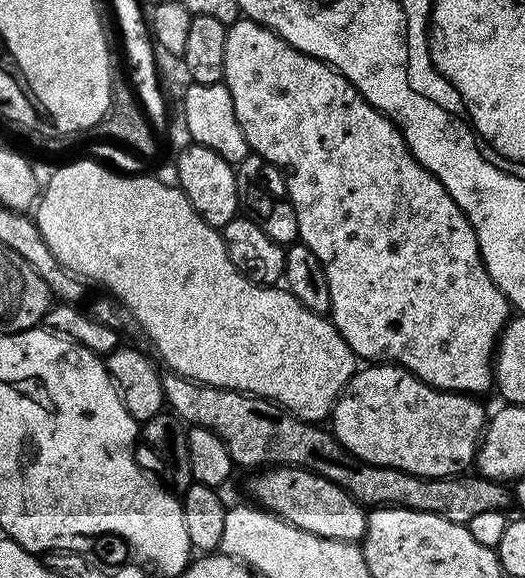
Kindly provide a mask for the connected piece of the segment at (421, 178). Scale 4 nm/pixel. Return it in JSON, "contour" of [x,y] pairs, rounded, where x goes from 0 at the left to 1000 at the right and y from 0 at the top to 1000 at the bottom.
{"contour":[[[457,33],[432,45],[432,59],[429,61],[429,130],[423,145],[430,147],[436,164],[444,164],[444,192],[451,192],[451,213],[459,213],[459,227],[470,242],[470,256],[476,263],[499,272],[510,287],[526,285],[535,298],[547,304],[547,329],[543,339],[552,348],[558,365],[566,372],[566,393],[570,394],[570,417],[589,427],[589,434],[596,434],[596,441],[604,441],[604,448],[611,448],[611,462],[619,462],[619,483],[627,483],[627,517],[630,519],[629,554],[638,564],[638,571],[657,587],[657,593],[676,611],[678,619],[697,623],[707,628],[750,628],[766,631],[777,638],[789,652],[800,652],[811,666],[821,666],[829,673],[842,673],[855,680],[888,680],[891,683],[920,683],[928,671],[935,673],[939,666],[939,626],[943,621],[945,595],[950,588],[952,576],[958,574],[960,564],[970,554],[970,522],[966,514],[939,490],[939,483],[931,476],[931,469],[920,453],[920,443],[912,433],[909,420],[909,407],[901,400],[901,393],[893,386],[893,379],[878,365],[878,358],[870,358],[870,351],[863,351],[863,337],[855,337],[855,330],[848,330],[844,318],[834,313],[821,298],[810,289],[802,289],[802,282],[794,282],[794,275],[779,261],[779,254],[771,247],[766,227],[750,216],[741,204],[726,192],[718,192],[709,182],[697,175],[686,161],[676,156],[672,144],[665,144],[655,137],[640,119],[632,119],[621,106],[608,106],[602,99],[581,95],[573,88],[566,88],[543,67],[535,67],[518,50],[507,50],[503,43],[491,43],[476,33]]]}

